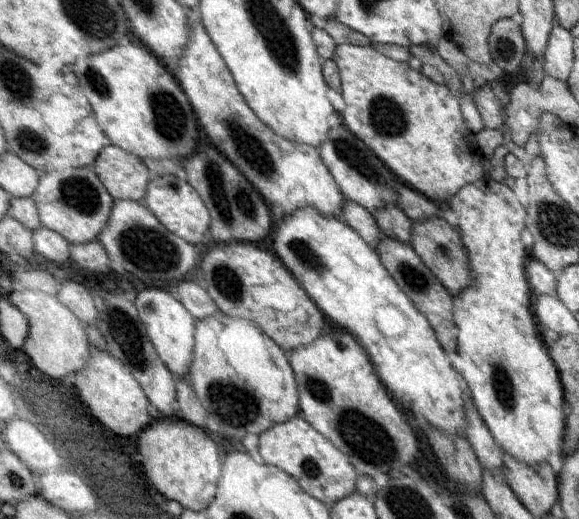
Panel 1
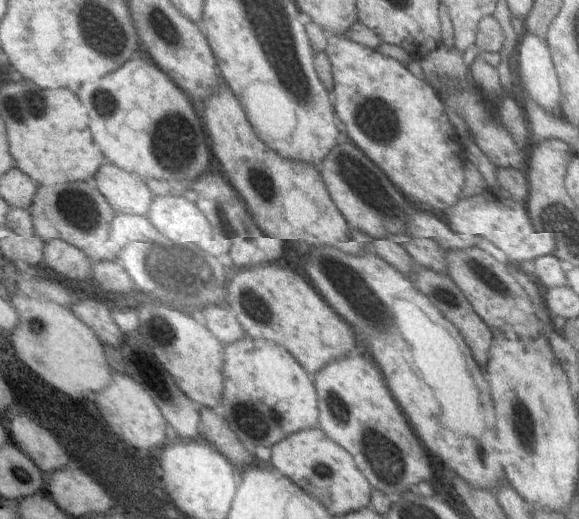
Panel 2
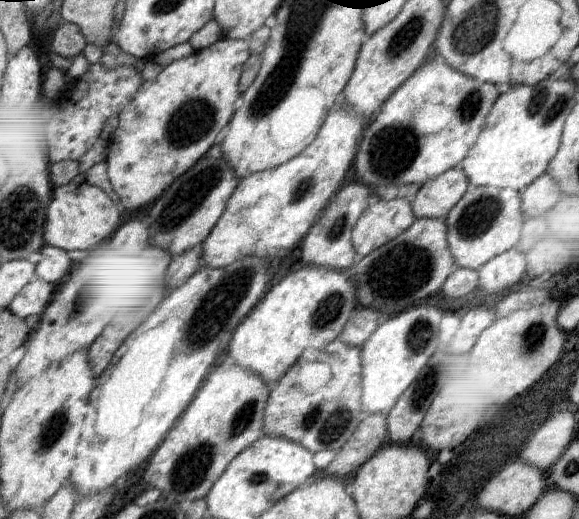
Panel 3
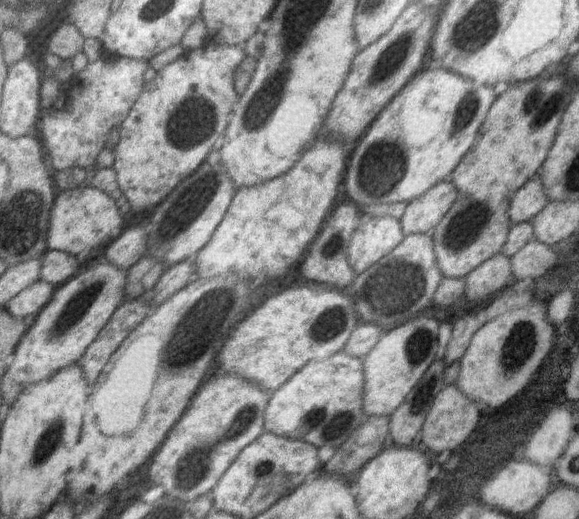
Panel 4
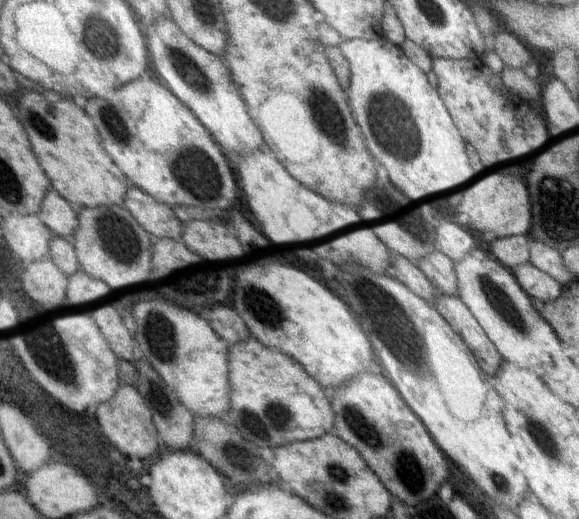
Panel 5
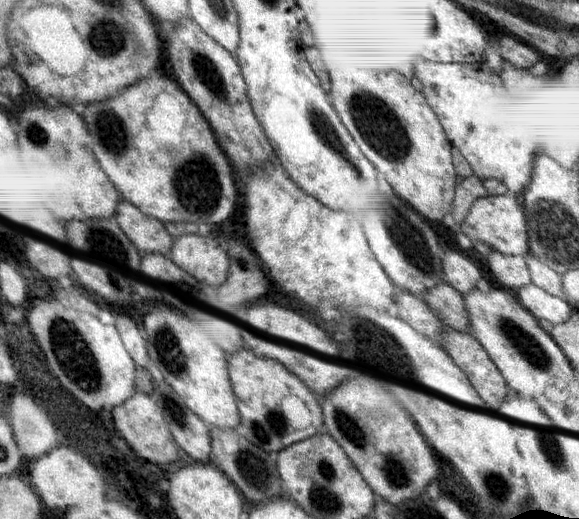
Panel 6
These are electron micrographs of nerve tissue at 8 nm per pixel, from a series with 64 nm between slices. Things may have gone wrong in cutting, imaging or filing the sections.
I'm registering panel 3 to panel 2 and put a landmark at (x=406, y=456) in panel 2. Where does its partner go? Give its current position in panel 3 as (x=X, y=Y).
(x=173, y=457)

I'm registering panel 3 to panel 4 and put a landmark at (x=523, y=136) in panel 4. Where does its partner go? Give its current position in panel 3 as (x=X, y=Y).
(x=526, y=139)

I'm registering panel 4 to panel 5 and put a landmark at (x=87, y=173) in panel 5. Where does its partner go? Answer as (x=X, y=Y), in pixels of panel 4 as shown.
(x=491, y=169)

